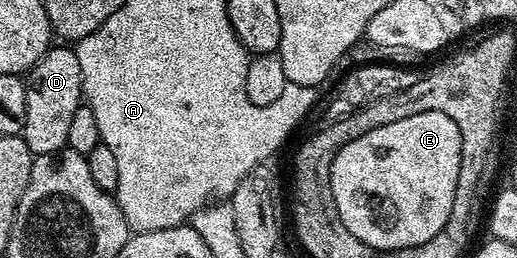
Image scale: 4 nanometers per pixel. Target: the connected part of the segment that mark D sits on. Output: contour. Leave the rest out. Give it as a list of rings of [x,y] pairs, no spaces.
[[[51,45],[45,56],[28,71],[25,83],[26,115],[20,136],[28,144],[31,154],[55,154],[66,146],[72,116],[84,102],[80,60],[76,60],[69,45]]]

